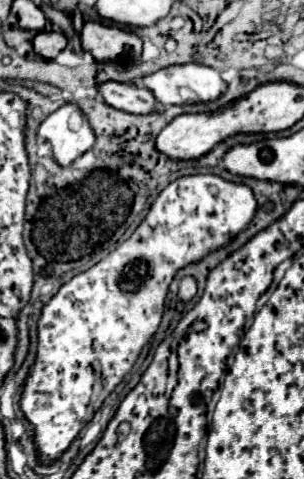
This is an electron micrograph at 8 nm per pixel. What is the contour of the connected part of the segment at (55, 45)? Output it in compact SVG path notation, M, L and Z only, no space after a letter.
M39 31L33 39L35 53L45 59L55 59L59 55L59 51L65 49L65 45L67 45L67 37L63 33L55 33L55 31Z

